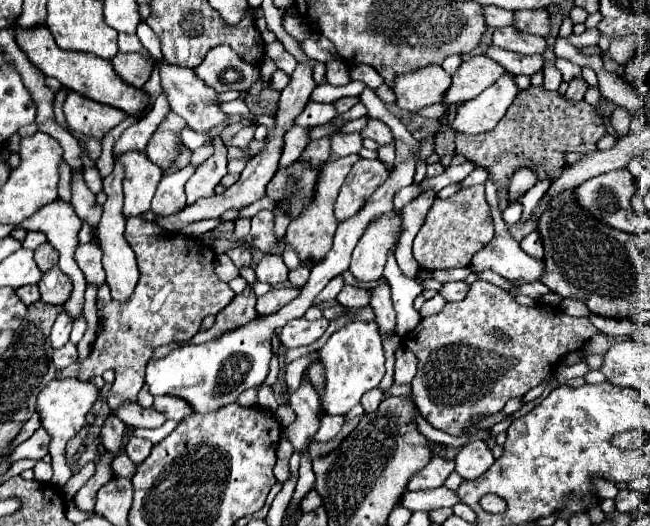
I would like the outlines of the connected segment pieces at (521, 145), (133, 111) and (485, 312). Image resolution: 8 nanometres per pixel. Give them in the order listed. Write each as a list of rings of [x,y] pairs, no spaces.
[[[528,88],[516,96],[510,112],[504,116],[504,120],[500,120],[500,128],[476,136],[458,132],[456,154],[462,154],[478,168],[486,168],[490,172],[490,180],[494,180],[500,192],[502,188],[510,186],[510,178],[520,168],[534,170],[538,180],[548,178],[550,182],[554,182],[566,168],[566,152],[594,150],[596,142],[604,134],[606,126],[588,102],[572,102],[564,100],[558,92],[546,92],[544,88]]]
[[[44,28],[44,32],[32,32],[32,36],[20,36],[20,44],[24,44],[24,52],[26,56],[34,62],[34,66],[46,74],[56,78],[64,88],[80,94],[80,96],[88,96],[90,100],[96,100],[100,104],[108,104],[112,108],[118,108],[122,112],[126,112],[128,116],[140,116],[142,112],[148,110],[150,106],[150,98],[144,90],[134,88],[130,84],[126,84],[112,68],[112,62],[92,56],[92,54],[82,54],[82,52],[66,52],[60,50],[50,34],[48,28]]]
[[[476,280],[464,300],[450,302],[440,314],[422,318],[420,324],[402,340],[402,344],[418,358],[418,372],[412,380],[416,406],[430,426],[452,436],[462,436],[470,418],[496,414],[510,398],[520,398],[530,388],[542,384],[566,354],[580,350],[596,332],[598,330],[588,318],[568,316],[560,308],[548,304],[520,306],[506,290]]]

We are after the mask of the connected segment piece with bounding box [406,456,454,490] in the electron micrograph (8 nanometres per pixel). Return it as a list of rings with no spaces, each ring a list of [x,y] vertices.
[[[432,456],[430,464],[416,472],[412,480],[408,480],[408,490],[428,490],[428,488],[438,488],[446,482],[446,478],[452,474],[454,462],[446,462],[438,456]]]

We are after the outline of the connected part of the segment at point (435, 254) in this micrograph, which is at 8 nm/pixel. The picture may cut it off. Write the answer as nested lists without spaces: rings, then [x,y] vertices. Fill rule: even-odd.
[[[472,186],[456,192],[454,196],[440,200],[436,198],[430,208],[426,222],[414,238],[414,258],[422,270],[448,270],[448,268],[464,268],[470,264],[472,256],[482,250],[494,234],[494,224],[490,218],[490,206],[486,204],[484,186]]]

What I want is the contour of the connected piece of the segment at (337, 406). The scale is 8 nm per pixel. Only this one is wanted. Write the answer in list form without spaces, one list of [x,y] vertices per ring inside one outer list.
[[[350,322],[338,328],[326,346],[320,350],[320,362],[326,366],[326,388],[322,394],[322,408],[326,414],[346,414],[360,402],[364,392],[376,388],[384,378],[384,350],[376,322]]]

